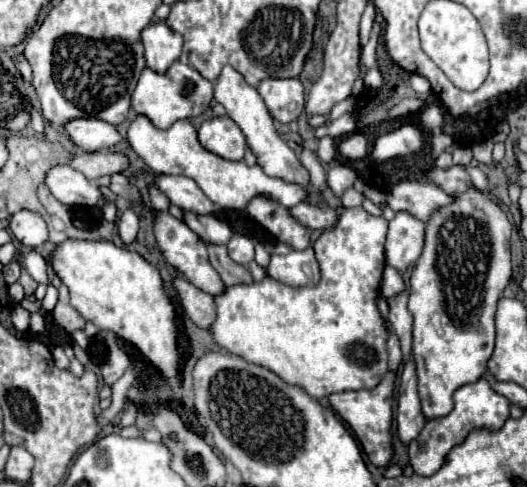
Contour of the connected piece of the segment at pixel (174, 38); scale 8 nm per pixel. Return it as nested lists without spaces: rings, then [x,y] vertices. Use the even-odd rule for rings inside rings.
[[[157,21],[141,31],[141,41],[145,45],[147,67],[155,73],[165,73],[173,61],[181,57],[183,37],[167,27],[167,23]]]

